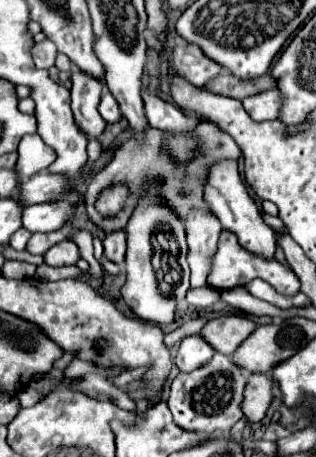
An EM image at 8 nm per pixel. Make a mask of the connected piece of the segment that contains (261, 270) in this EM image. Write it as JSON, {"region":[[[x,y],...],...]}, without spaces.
{"region":[[[223,229],[219,235],[219,245],[215,255],[211,257],[211,271],[207,275],[207,285],[213,289],[235,289],[241,285],[247,285],[253,279],[263,279],[269,285],[273,285],[279,293],[283,295],[295,295],[299,291],[299,279],[295,277],[295,273],[291,271],[289,265],[279,263],[277,259],[265,259],[261,255],[255,255],[251,251],[247,251],[245,247],[239,245],[239,241],[235,239],[235,233]]]}

